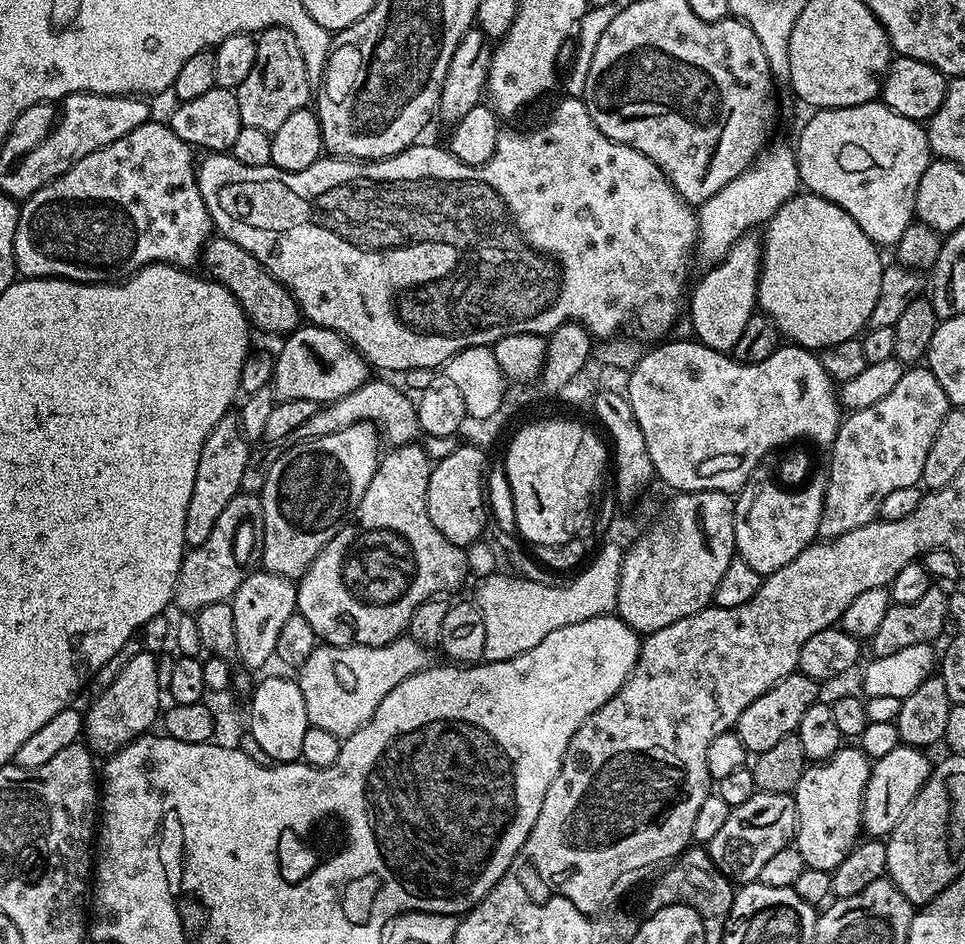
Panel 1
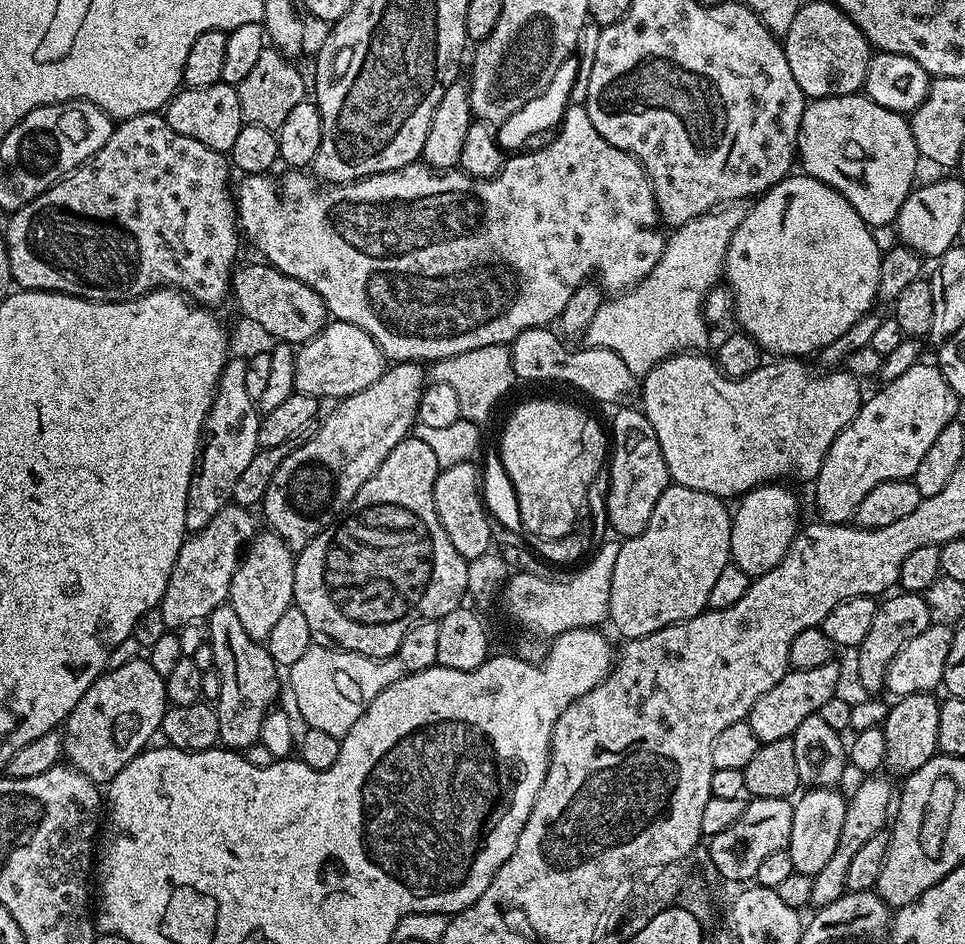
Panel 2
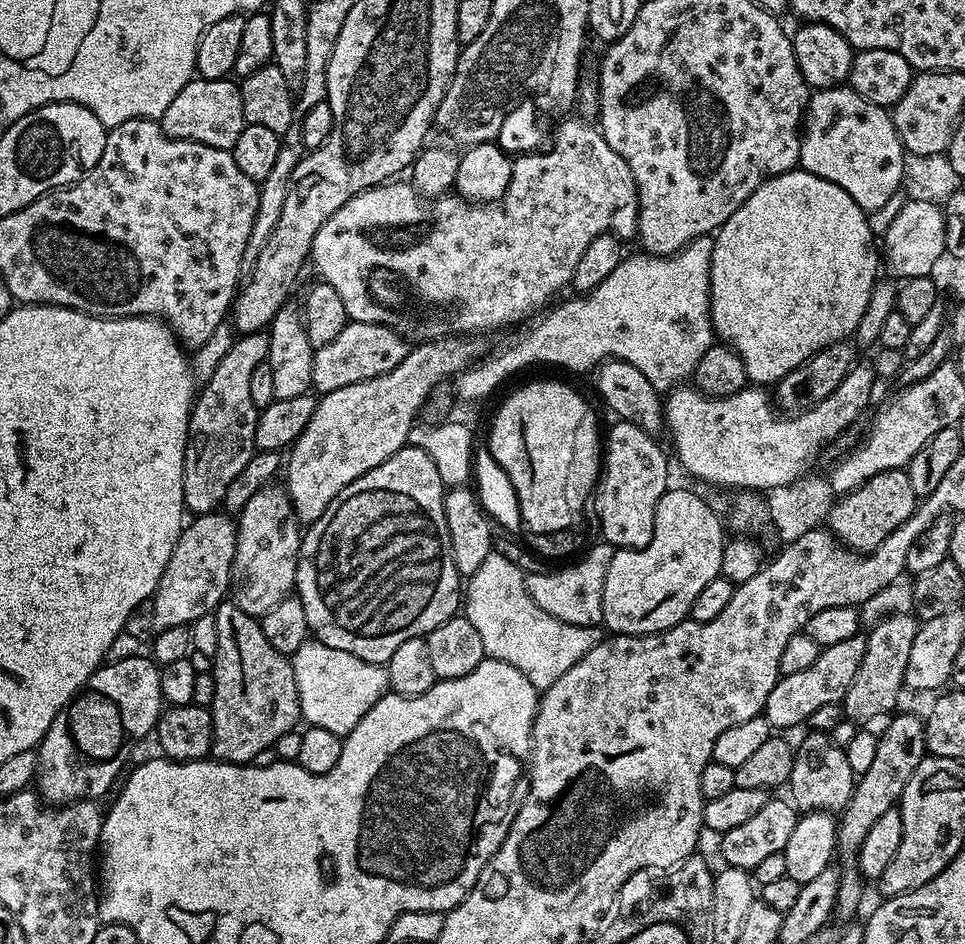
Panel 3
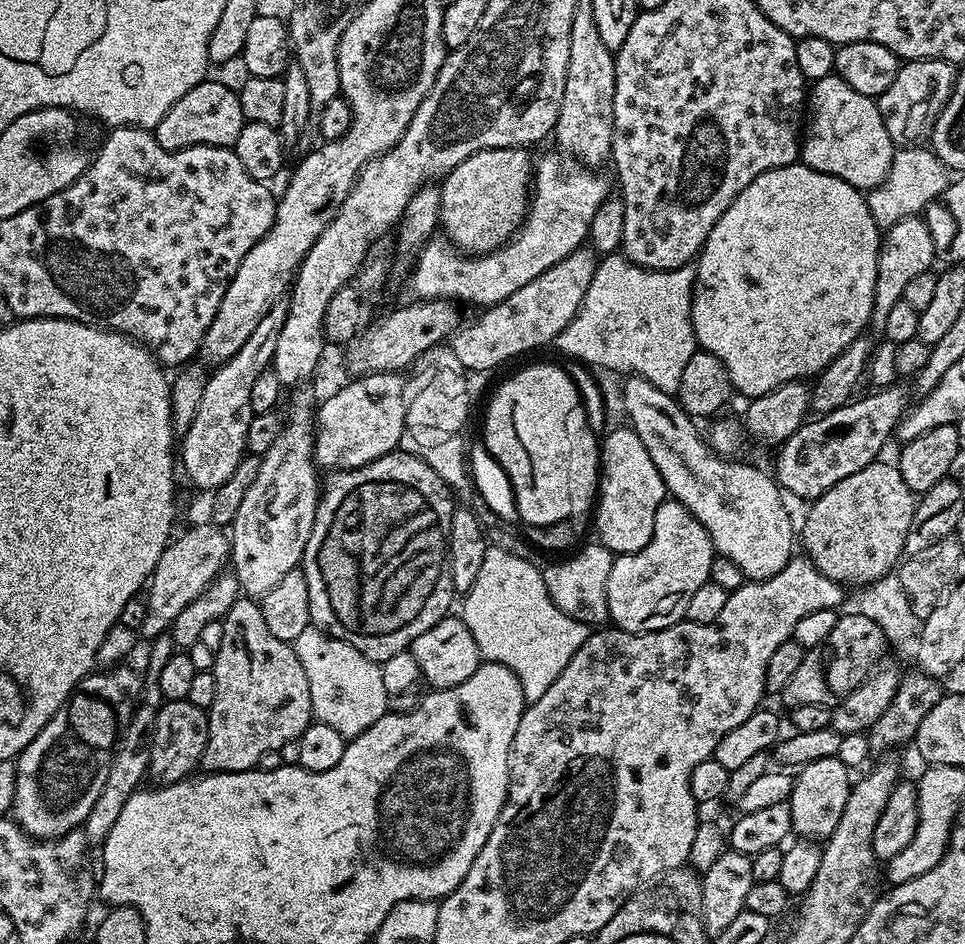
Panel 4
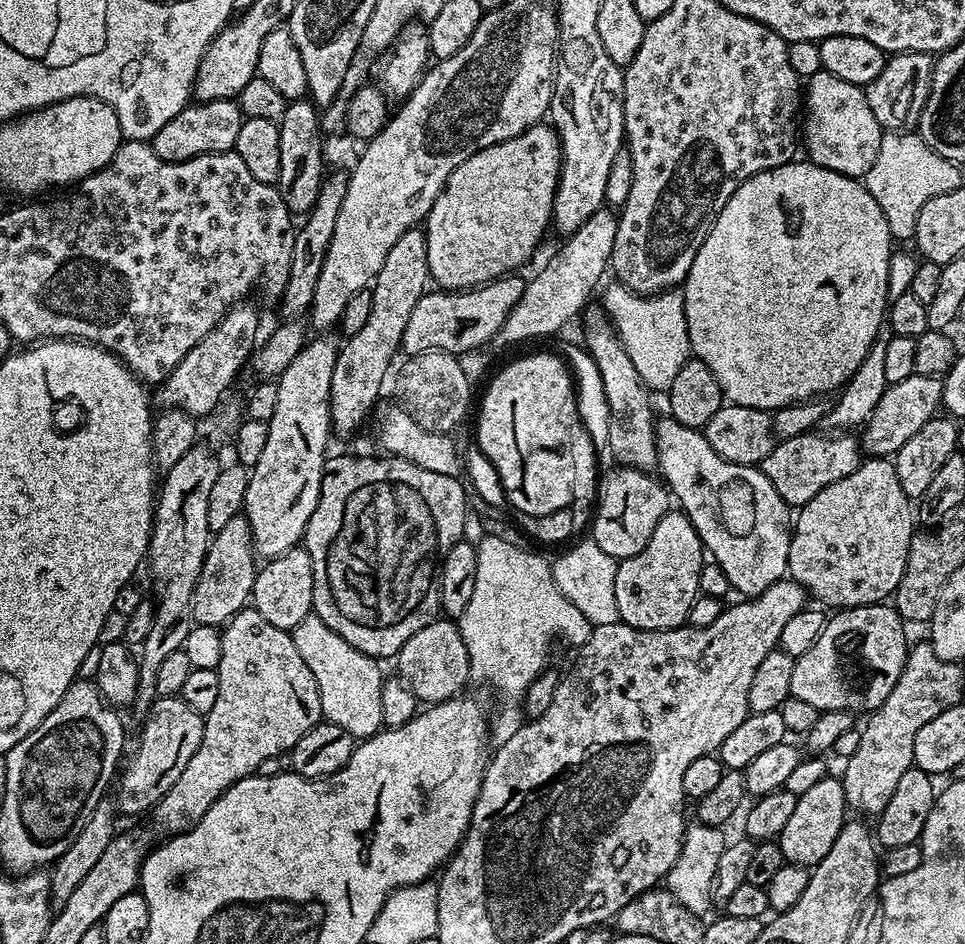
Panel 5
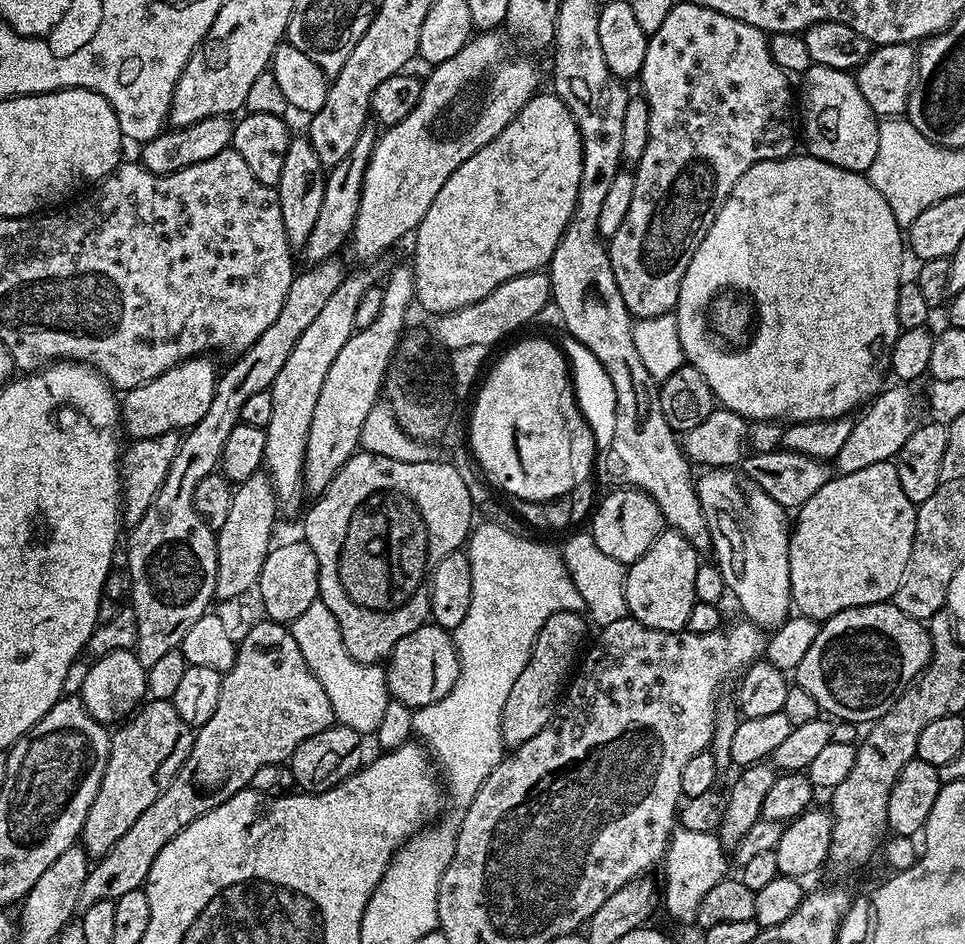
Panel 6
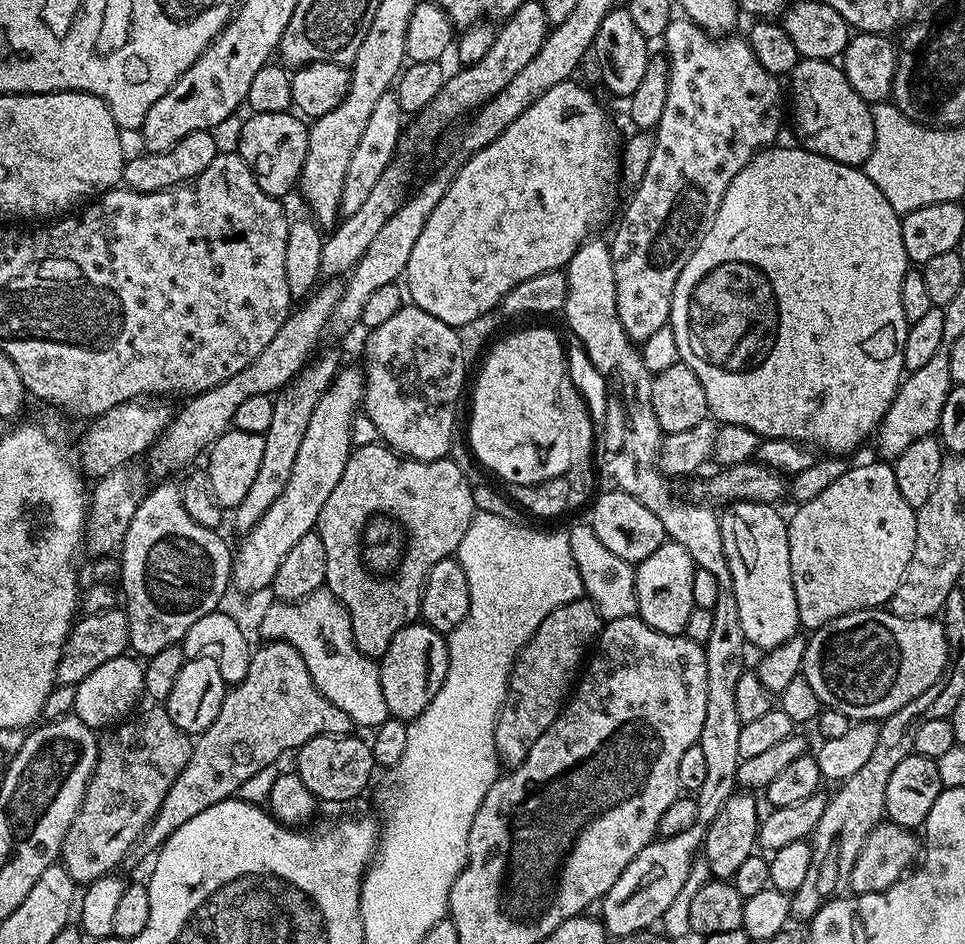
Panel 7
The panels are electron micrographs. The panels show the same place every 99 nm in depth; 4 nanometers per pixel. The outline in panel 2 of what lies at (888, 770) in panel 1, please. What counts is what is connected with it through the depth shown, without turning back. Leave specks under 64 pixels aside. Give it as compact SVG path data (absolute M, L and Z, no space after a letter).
M884 774L865 775L861 779L864 781L853 790L852 796L850 792L847 797L846 819L842 822L842 835L838 837L838 846L834 849L830 862L826 862L826 866L822 866L822 870L818 870L818 874L812 877L812 904L817 909L825 908L827 904L844 895L846 873L854 854L858 854L858 849L869 838L874 838L874 834L885 831L894 808L894 788L892 792L892 784L887 778L889 779Z

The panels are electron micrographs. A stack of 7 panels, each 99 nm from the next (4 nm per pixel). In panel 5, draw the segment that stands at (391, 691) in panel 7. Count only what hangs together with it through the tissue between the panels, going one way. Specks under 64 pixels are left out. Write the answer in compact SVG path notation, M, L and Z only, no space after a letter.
M437 618L422 626L422 630L418 630L418 634L414 634L414 638L406 641L402 650L396 653L394 663L400 667L399 678L407 684L417 701L428 706L459 697L465 691L464 683L470 680L466 642L462 642L459 623L448 618Z

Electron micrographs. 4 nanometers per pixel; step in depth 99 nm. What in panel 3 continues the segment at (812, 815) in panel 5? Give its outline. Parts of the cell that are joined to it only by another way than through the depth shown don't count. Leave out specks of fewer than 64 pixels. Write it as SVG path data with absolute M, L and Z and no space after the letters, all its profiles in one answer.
M809 731L807 735L800 748L798 744L795 749L794 766L787 782L787 787L792 788L791 803L801 813L839 813L850 802L858 777L850 770L843 748L832 743L829 733Z

